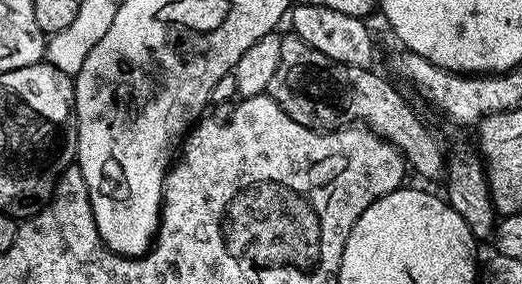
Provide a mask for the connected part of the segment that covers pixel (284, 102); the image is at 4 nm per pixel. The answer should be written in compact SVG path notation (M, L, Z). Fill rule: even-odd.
M286 34L282 36L280 46L280 66L276 66L276 74L272 74L272 82L268 94L300 126L308 126L317 132L337 132L340 128L351 126L368 126L382 140L386 140L393 148L402 153L402 159L411 169L414 168L426 180L441 181L448 172L448 156L442 153L442 144L430 133L430 128L410 109L410 104L385 80L377 76L370 68L357 68L351 64L341 64L308 46L298 36Z

